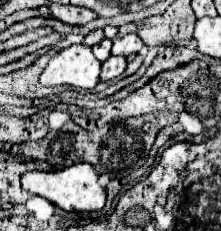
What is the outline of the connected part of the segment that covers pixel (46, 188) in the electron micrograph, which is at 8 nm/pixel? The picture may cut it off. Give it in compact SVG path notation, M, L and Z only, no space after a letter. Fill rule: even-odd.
M75 163L71 167L65 167L61 171L31 171L25 173L21 177L21 185L25 191L29 191L31 195L39 195L45 197L47 201L51 201L53 205L61 207L63 211L77 211L77 213L85 213L85 211L101 211L105 207L105 199L107 193L105 189L97 183L97 173L91 165L87 163Z

